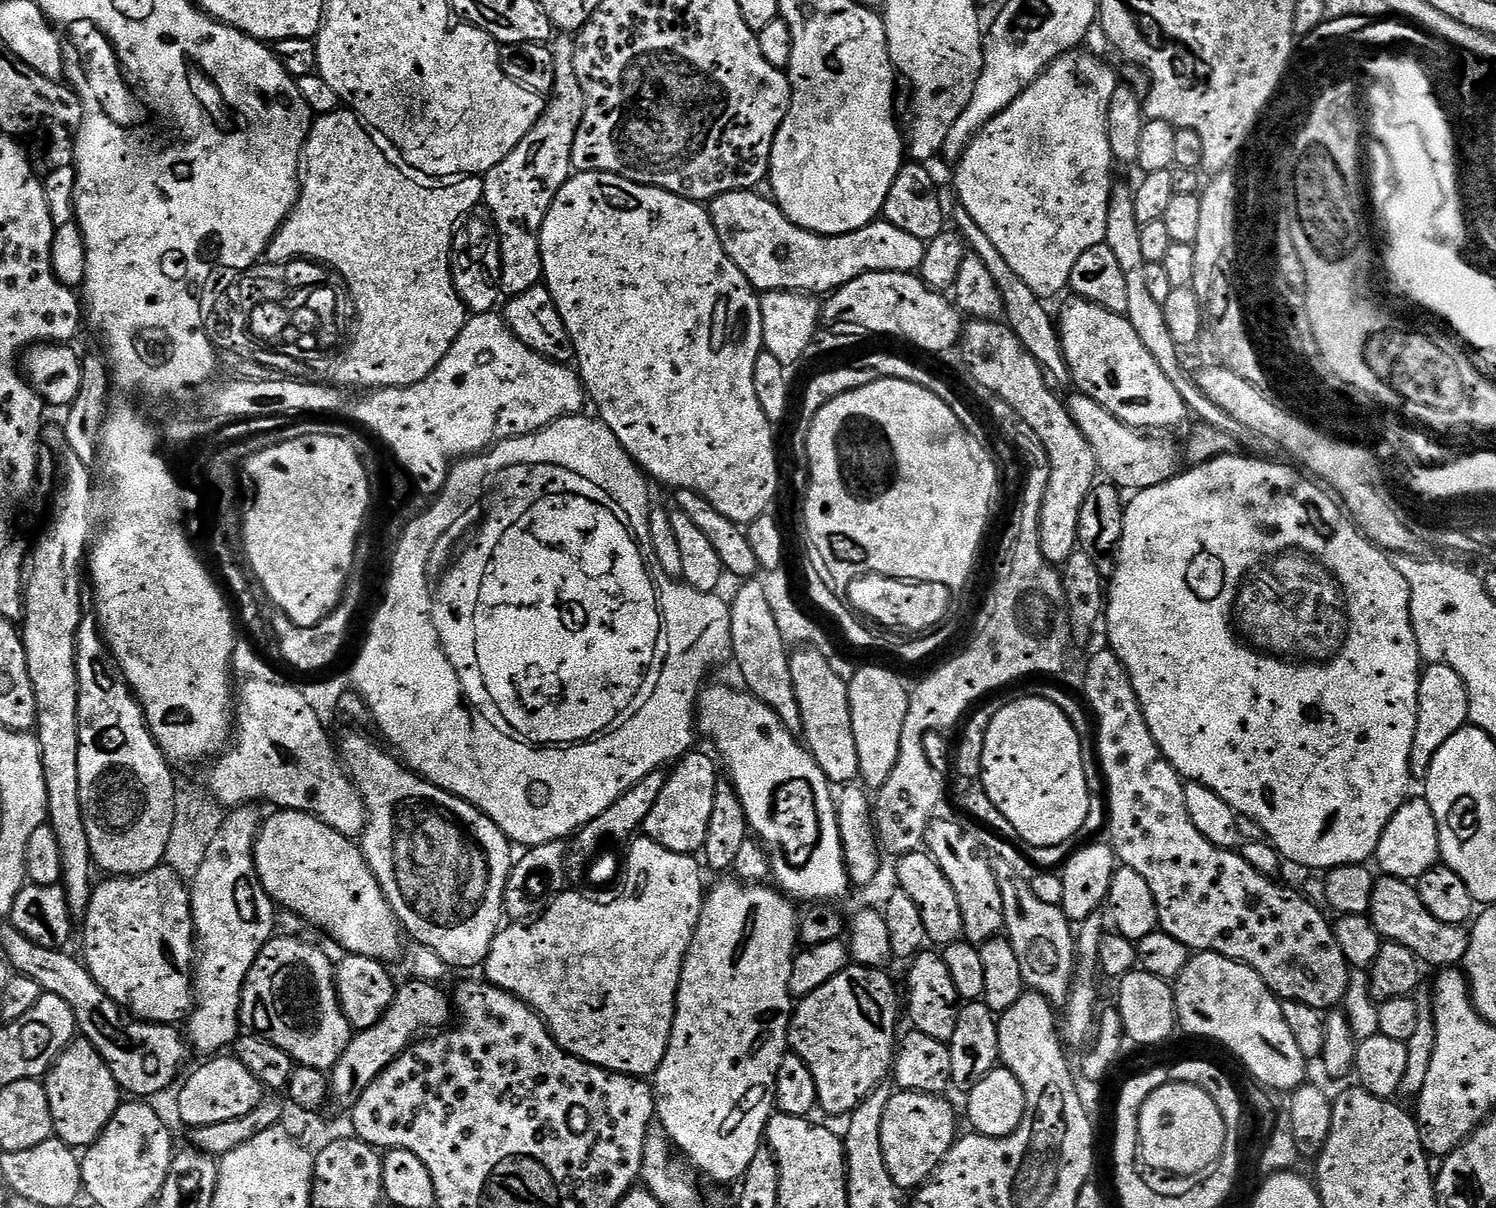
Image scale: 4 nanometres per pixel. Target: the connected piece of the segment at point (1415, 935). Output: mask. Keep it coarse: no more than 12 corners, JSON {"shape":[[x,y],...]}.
{"shape":[[1381,875],[1366,915],[1381,941],[1441,973],[1474,952],[1471,923],[1426,914],[1409,881]]}

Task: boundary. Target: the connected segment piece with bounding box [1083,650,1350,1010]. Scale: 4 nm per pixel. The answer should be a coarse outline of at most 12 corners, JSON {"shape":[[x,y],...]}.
{"shape":[[1084,668],[1108,836],[1159,931],[1332,1010],[1333,925],[1202,838],[1130,674]]}

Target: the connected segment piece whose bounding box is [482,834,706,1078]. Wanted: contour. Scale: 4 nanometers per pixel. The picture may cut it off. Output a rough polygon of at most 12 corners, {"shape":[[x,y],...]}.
{"shape":[[647,834],[629,896],[501,927],[487,983],[571,1056],[651,1077],[704,909]]}

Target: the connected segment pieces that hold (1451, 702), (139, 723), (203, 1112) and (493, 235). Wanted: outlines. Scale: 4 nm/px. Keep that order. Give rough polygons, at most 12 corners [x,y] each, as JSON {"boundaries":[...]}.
{"boundaries":[[[1425,667],[1410,750],[1413,785],[1427,785],[1438,754],[1472,723],[1466,678]],[[95,617],[76,635],[93,863],[167,854],[172,766]],[[228,1054],[180,1088],[189,1129],[230,1122],[266,1099],[258,1078]],[[487,215],[457,231],[452,281],[472,314],[502,297],[500,234]]]}

